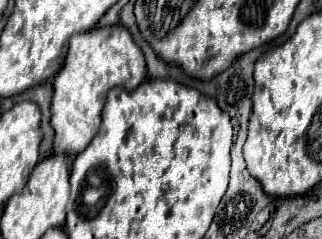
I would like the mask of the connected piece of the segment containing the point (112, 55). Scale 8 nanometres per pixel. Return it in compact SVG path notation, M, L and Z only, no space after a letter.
M104 26L70 38L70 48L62 70L54 80L52 96L52 128L56 132L54 152L78 154L82 152L100 128L106 94L114 86L134 90L146 80L146 62L142 50L132 40L128 28Z

